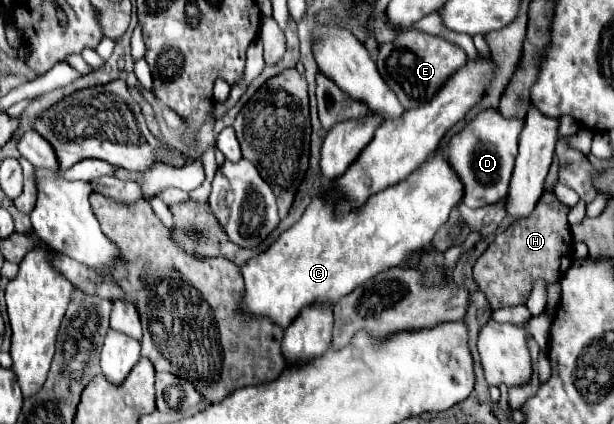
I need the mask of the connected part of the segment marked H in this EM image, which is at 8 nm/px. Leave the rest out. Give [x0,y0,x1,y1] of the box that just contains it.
[473,190,571,310]

